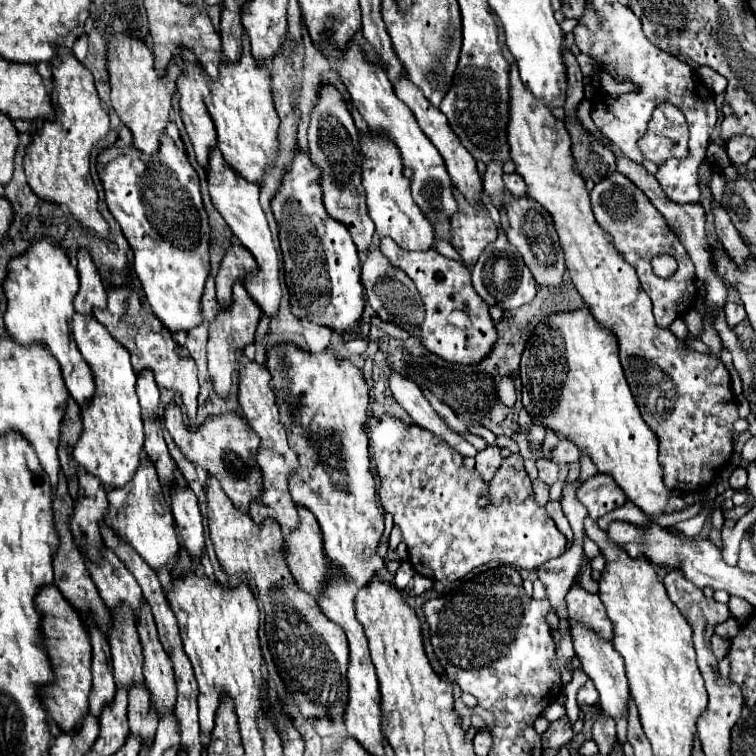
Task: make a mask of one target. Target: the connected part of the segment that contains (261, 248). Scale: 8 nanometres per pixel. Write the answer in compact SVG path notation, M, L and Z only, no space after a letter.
M214 148L208 154L208 188L210 188L214 208L222 214L222 218L226 220L226 224L230 226L234 236L256 258L258 272L256 274L246 274L246 280L244 280L246 290L258 302L258 306L262 308L264 314L274 316L276 310L278 310L280 298L282 298L282 290L280 290L280 282L278 282L278 278L280 278L280 256L274 248L266 216L264 216L264 212L260 208L260 202L258 202L258 184L244 180L240 174L234 174L234 170L230 170L230 166L226 166L220 150Z

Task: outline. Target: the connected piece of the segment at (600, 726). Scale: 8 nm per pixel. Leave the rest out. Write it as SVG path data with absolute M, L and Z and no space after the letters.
M579 705L579 709L583 712L596 710L598 712L598 720L592 726L592 738L596 740L599 752L608 755L614 740L616 740L616 728L614 728L614 720L606 718L606 714L602 714L602 710L598 706Z

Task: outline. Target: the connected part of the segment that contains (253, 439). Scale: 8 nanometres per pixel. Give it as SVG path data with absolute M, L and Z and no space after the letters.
M168 404L164 410L164 426L172 434L178 448L190 462L202 466L208 474L216 476L222 484L222 490L230 496L234 506L248 510L252 498L258 498L262 492L262 474L256 462L256 450L260 438L246 424L246 420L234 412L208 416L200 426L186 426L182 410L176 404Z

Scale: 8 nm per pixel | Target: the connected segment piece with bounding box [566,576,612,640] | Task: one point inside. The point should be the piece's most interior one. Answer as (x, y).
(584, 607)

